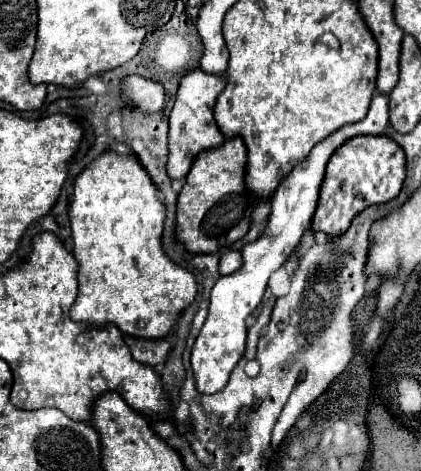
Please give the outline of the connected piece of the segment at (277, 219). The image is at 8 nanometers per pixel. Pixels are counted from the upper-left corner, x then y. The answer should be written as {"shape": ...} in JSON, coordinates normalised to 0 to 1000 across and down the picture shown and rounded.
{"shape":[[[891,200],[881,212],[881,225],[876,225],[876,238],[857,259],[810,268],[800,280],[791,280],[767,301],[758,301],[739,318],[739,327],[691,361],[691,369],[677,378],[677,386],[667,386],[667,395],[658,399],[658,408],[644,420],[644,450],[634,463],[629,493],[606,514],[587,518],[572,531],[577,569],[558,582],[525,586],[515,594],[515,603],[506,607],[496,671],[492,671],[492,679],[458,730],[463,739],[454,743],[458,807],[463,807],[473,837],[515,837],[539,820],[549,786],[572,764],[577,743],[582,743],[582,718],[587,718],[582,679],[587,679],[587,671],[620,645],[639,586],[682,556],[682,548],[701,535],[715,501],[739,480],[739,459],[753,437],[753,412],[758,412],[758,395],[767,386],[777,340],[829,293],[910,285],[919,272],[919,251],[924,251],[919,246],[919,238],[924,238],[919,217],[924,217],[919,204]]]}

